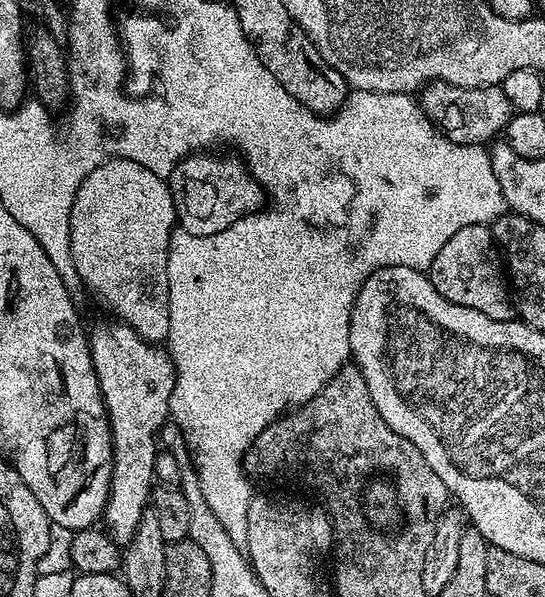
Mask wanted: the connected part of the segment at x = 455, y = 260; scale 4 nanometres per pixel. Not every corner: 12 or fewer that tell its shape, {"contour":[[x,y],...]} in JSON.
{"contour":[[491,226],[458,229],[426,274],[454,305],[517,318]]}

